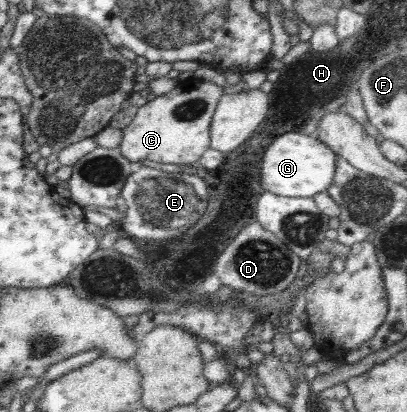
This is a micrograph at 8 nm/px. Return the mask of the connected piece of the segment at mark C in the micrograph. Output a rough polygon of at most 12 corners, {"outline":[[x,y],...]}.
{"outline":[[179,82],[122,130],[131,163],[192,164],[223,88]]}

